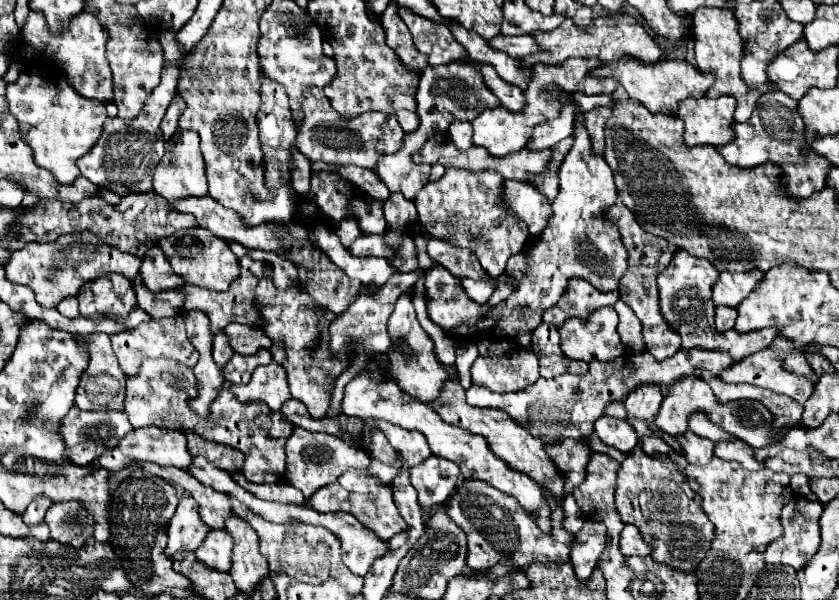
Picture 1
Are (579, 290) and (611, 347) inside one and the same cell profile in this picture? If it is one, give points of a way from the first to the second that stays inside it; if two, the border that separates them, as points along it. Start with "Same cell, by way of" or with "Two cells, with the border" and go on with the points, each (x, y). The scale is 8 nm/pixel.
Two cells, with the border (559, 328), (572, 317), (584, 320), (594, 311), (604, 307), (613, 308)

